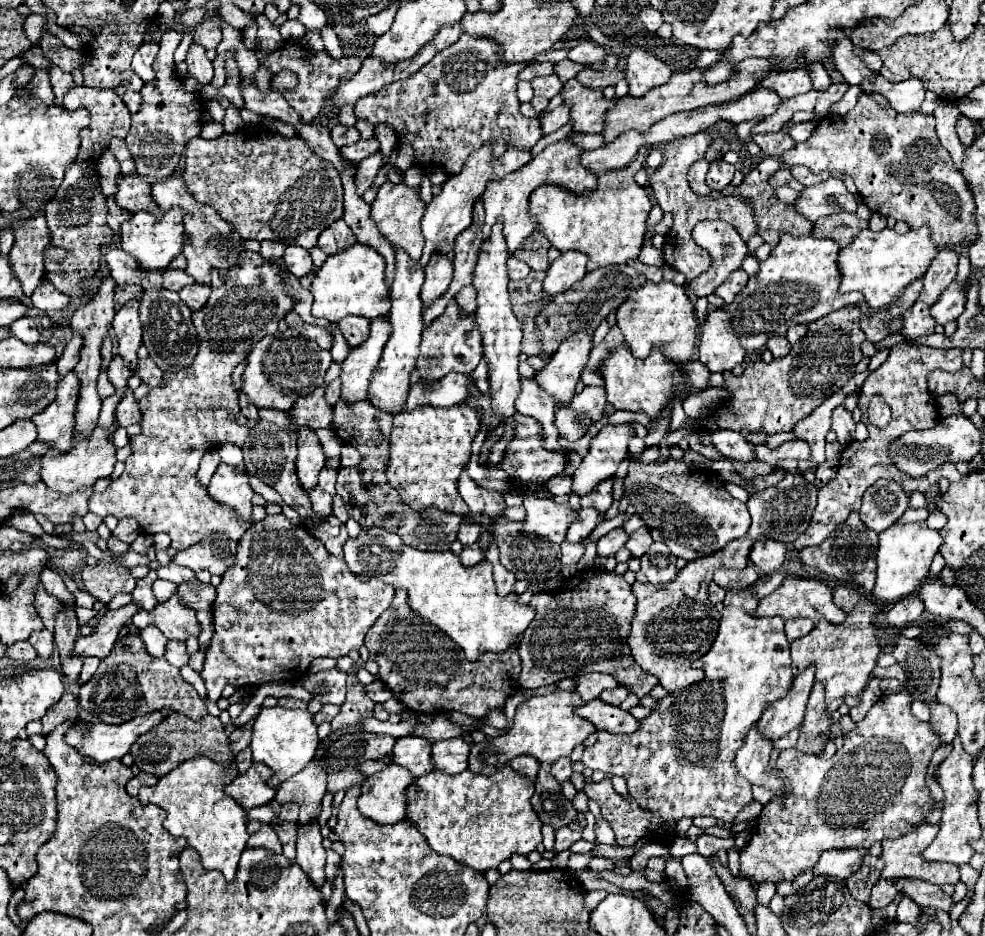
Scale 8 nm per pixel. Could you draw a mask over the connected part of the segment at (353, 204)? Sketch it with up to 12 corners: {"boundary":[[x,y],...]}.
{"boundary":[[355,168],[341,172],[345,188],[343,220],[357,242],[387,260],[387,284],[395,274],[395,252],[375,222],[371,204],[355,194]]}

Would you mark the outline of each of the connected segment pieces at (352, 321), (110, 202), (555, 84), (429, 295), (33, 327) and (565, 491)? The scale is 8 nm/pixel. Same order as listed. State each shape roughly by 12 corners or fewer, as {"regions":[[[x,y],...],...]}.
{"regions":[[[347,316],[339,328],[351,348],[369,336],[369,320]],[[107,198],[107,224],[119,232],[123,220],[131,218],[129,212]],[[539,76],[531,84],[537,96],[557,96],[563,82],[557,76]],[[431,256],[421,288],[423,304],[445,294],[453,264],[445,256]],[[21,318],[9,326],[9,336],[27,344],[39,340],[33,318]],[[555,476],[547,488],[555,496],[570,495],[572,480]]]}

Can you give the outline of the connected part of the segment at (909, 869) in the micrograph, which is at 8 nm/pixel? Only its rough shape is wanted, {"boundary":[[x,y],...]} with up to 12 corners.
{"boundary":[[923,824],[883,840],[883,878],[957,884],[959,866],[921,854],[939,826]]}

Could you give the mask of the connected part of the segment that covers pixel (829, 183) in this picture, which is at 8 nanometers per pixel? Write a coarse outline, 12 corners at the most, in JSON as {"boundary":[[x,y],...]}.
{"boundary":[[841,178],[805,188],[795,210],[815,222],[843,210],[857,198]]}

